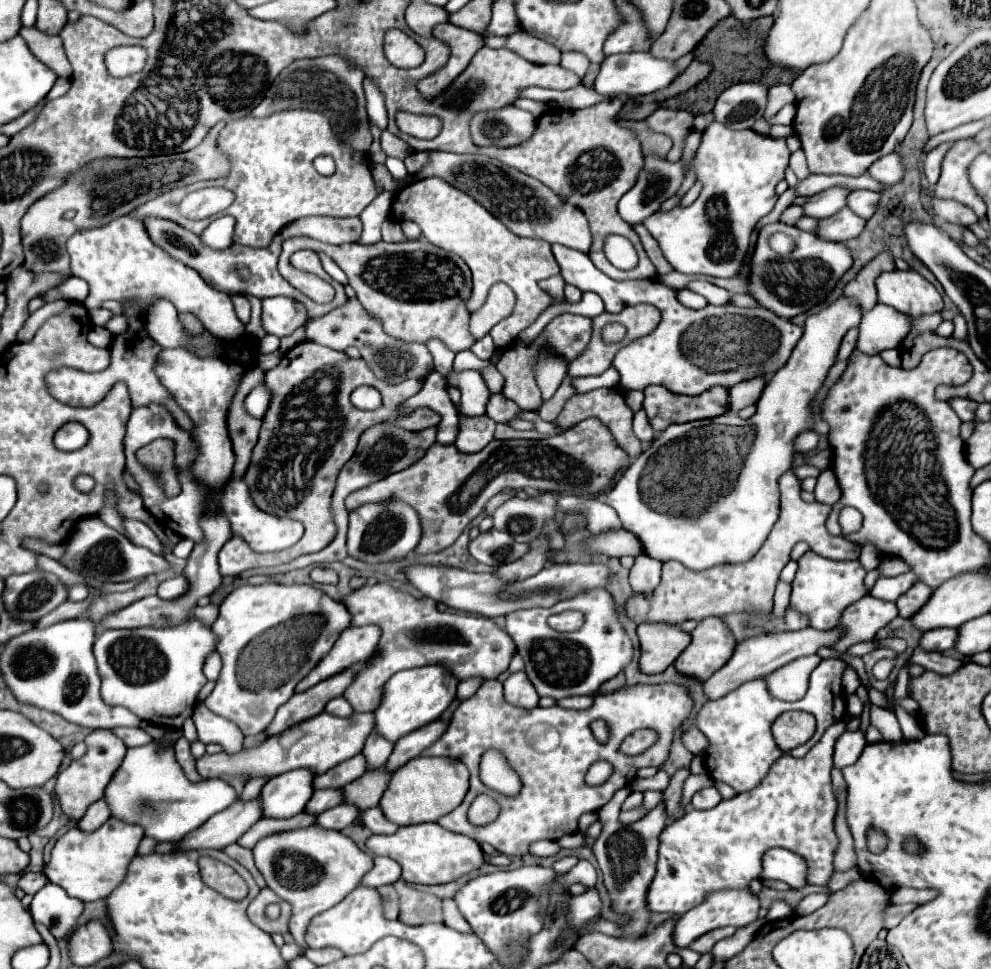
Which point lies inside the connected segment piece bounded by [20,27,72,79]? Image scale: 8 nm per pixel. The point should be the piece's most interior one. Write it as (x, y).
(46, 48)

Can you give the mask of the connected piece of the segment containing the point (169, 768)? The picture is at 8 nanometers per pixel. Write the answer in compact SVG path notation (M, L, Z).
M148 743L140 749L138 747L128 749L120 769L112 777L110 785L106 787L104 799L108 801L114 817L118 817L122 821L128 821L128 823L142 825L146 829L146 837L154 837L156 841L182 841L190 831L198 829L212 815L224 811L230 803L234 803L236 801L236 791L222 779L206 779L206 781L200 781L200 783L188 781L182 767L174 759L174 749L172 747L160 749L156 743Z

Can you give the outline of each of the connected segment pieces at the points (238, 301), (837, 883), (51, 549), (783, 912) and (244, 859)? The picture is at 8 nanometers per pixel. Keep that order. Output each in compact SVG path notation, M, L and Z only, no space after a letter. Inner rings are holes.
M232 295L232 303L234 303L238 319L242 323L248 323L250 321L250 303L248 303L248 299L242 297L242 295Z
M858 867L848 869L848 871L838 871L838 873L832 875L832 879L828 883L828 889L830 891L840 891L840 889L844 889L848 883L852 883L856 879L862 879L862 873L860 873Z
M32 538L24 539L22 546L30 550L37 551L40 554L50 557L54 560L59 560L65 551L64 544L48 545Z
M774 903L766 915L768 921L776 921L776 919L786 919L790 917L790 907L786 903Z
M232 843L232 845L228 845L224 851L226 851L232 859L236 859L240 865L244 865L244 867L252 873L252 877L256 879L258 887L266 887L264 877L260 875L260 871L258 871L256 865L254 865L254 859L252 859L252 851L250 851L250 849L244 849L244 847L240 847L238 843Z

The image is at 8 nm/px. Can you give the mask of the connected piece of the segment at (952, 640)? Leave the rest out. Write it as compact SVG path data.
M956 629L926 631L920 639L920 647L926 651L948 651L952 645L956 645Z

